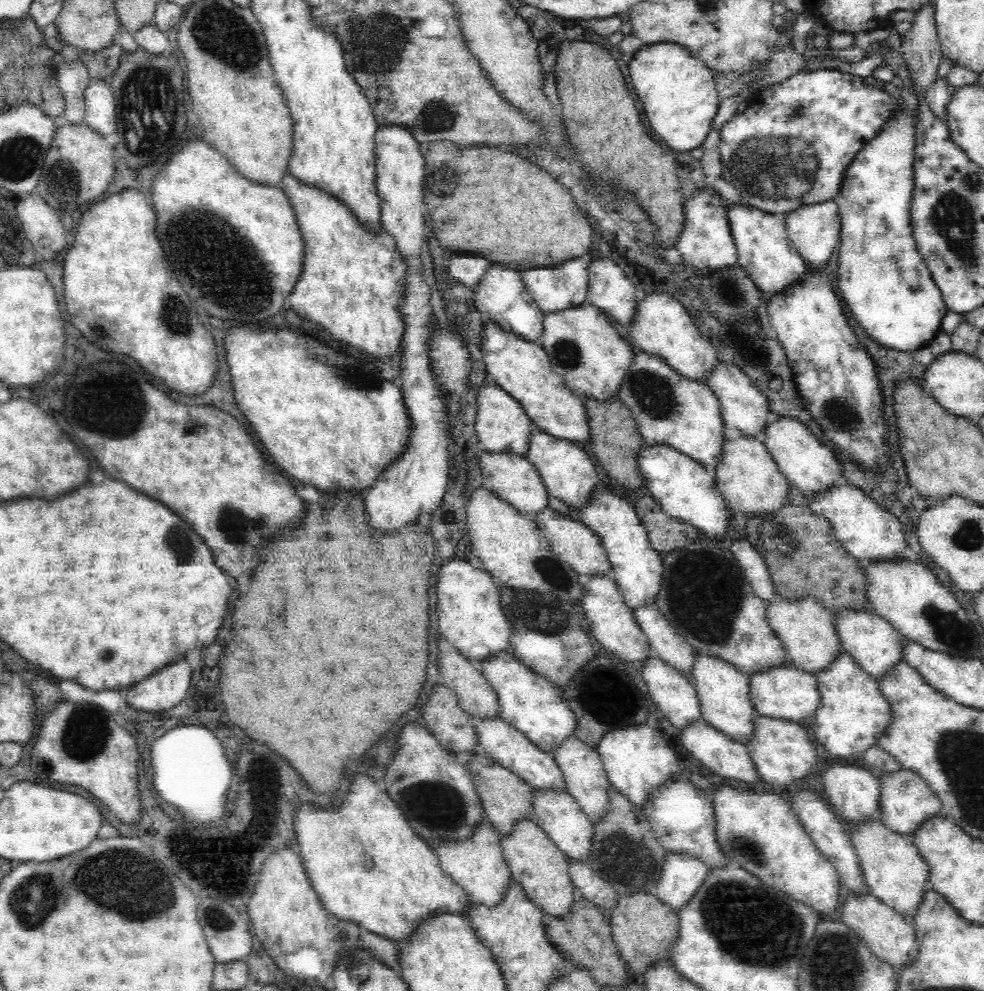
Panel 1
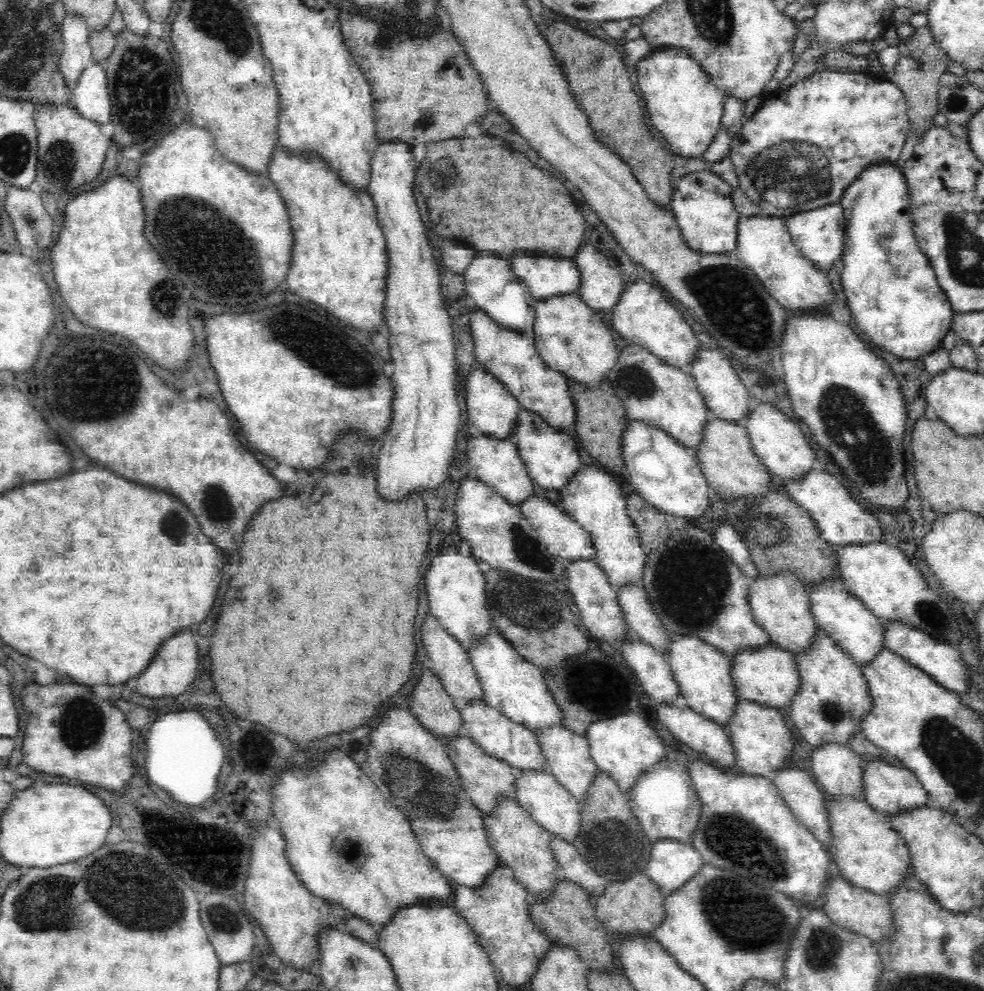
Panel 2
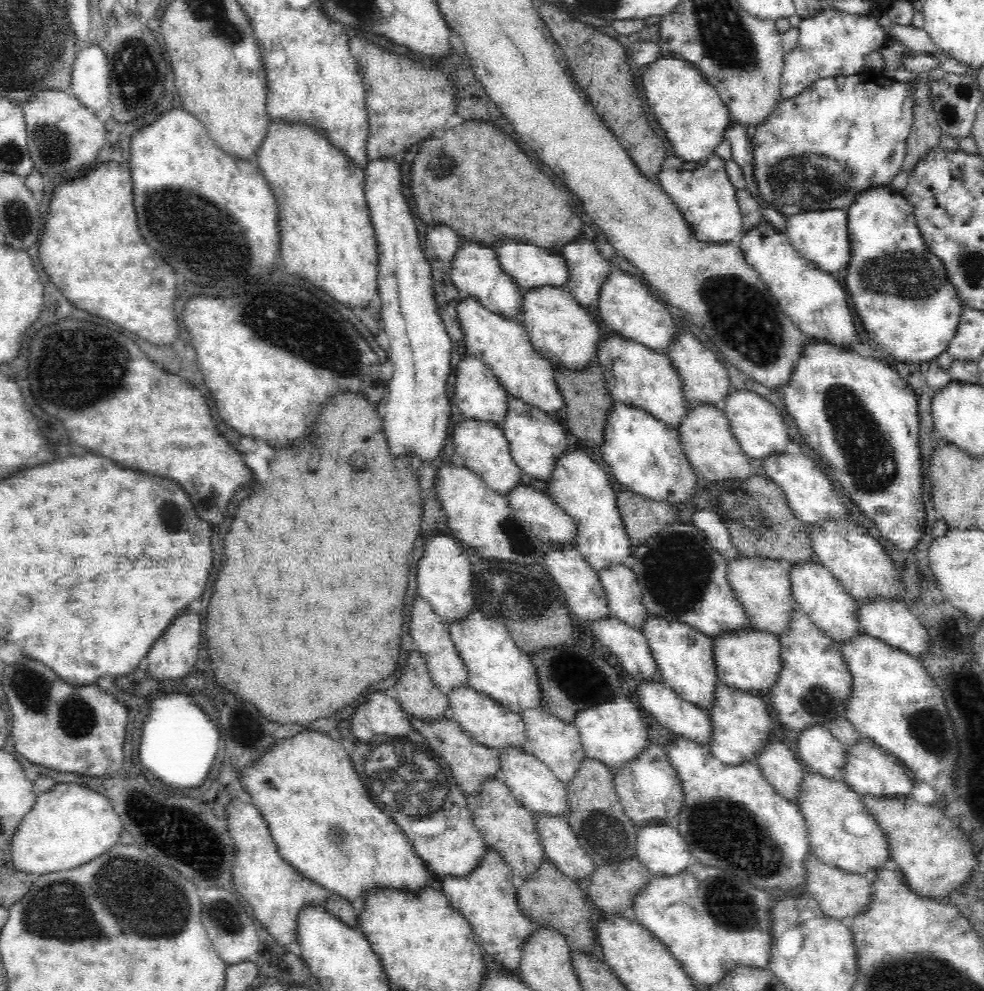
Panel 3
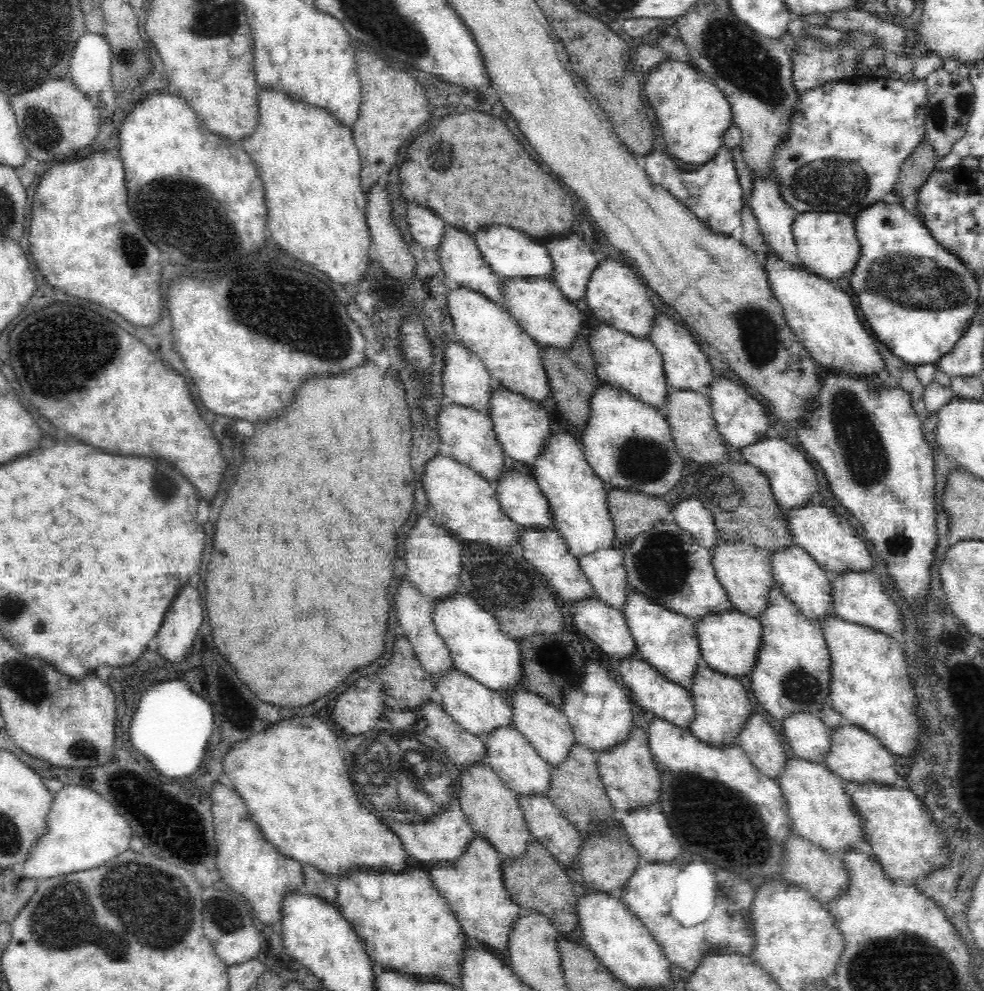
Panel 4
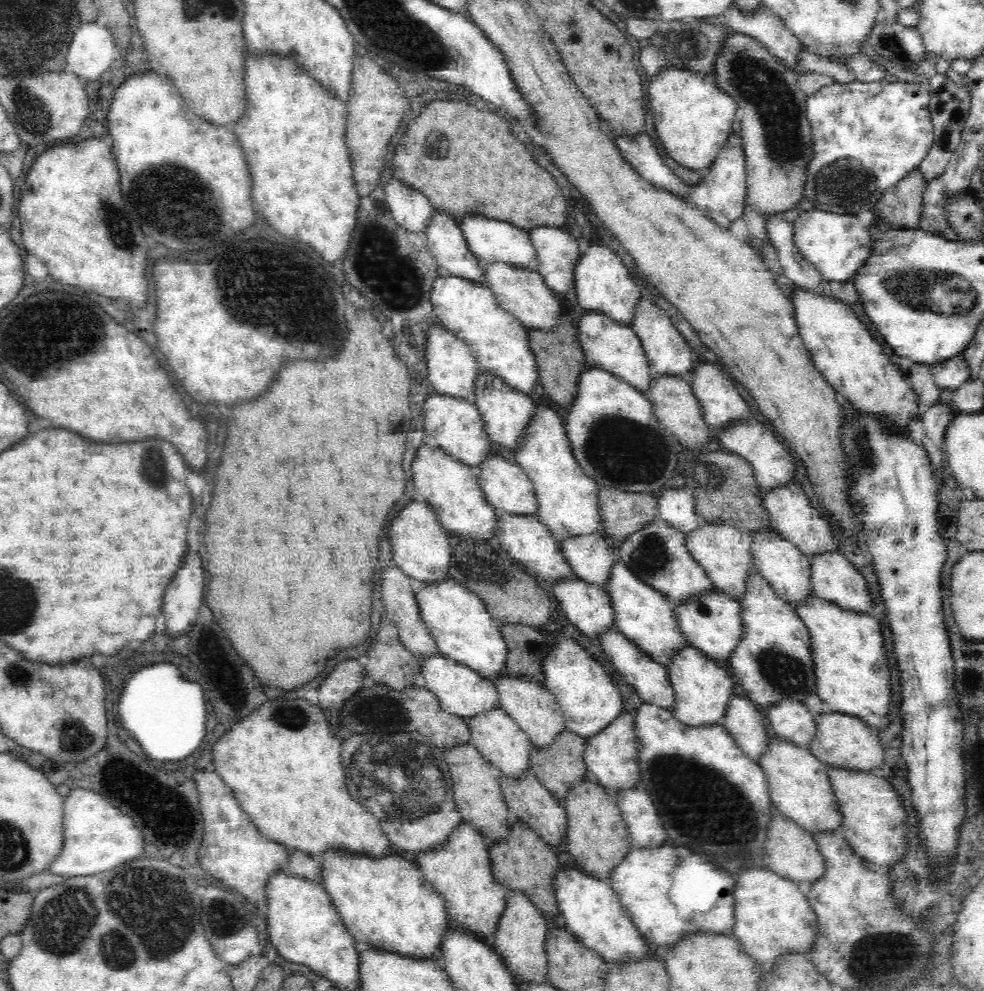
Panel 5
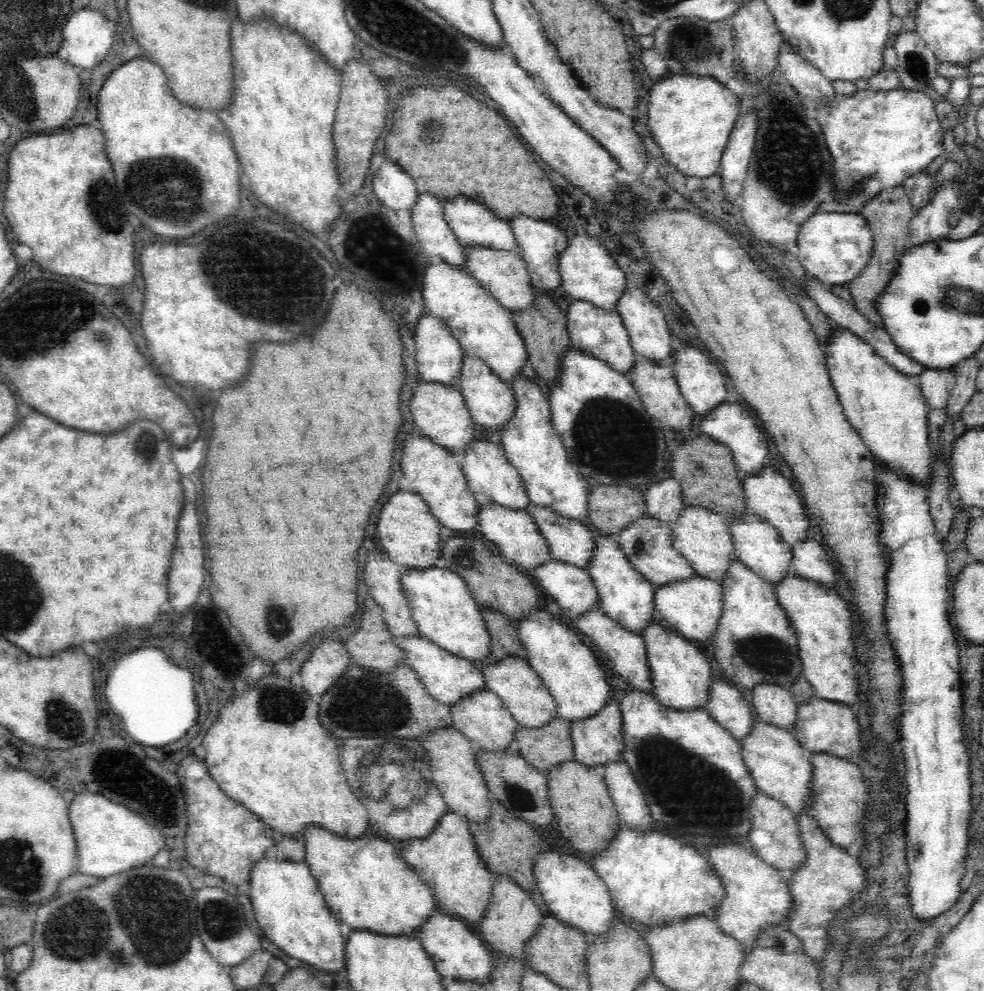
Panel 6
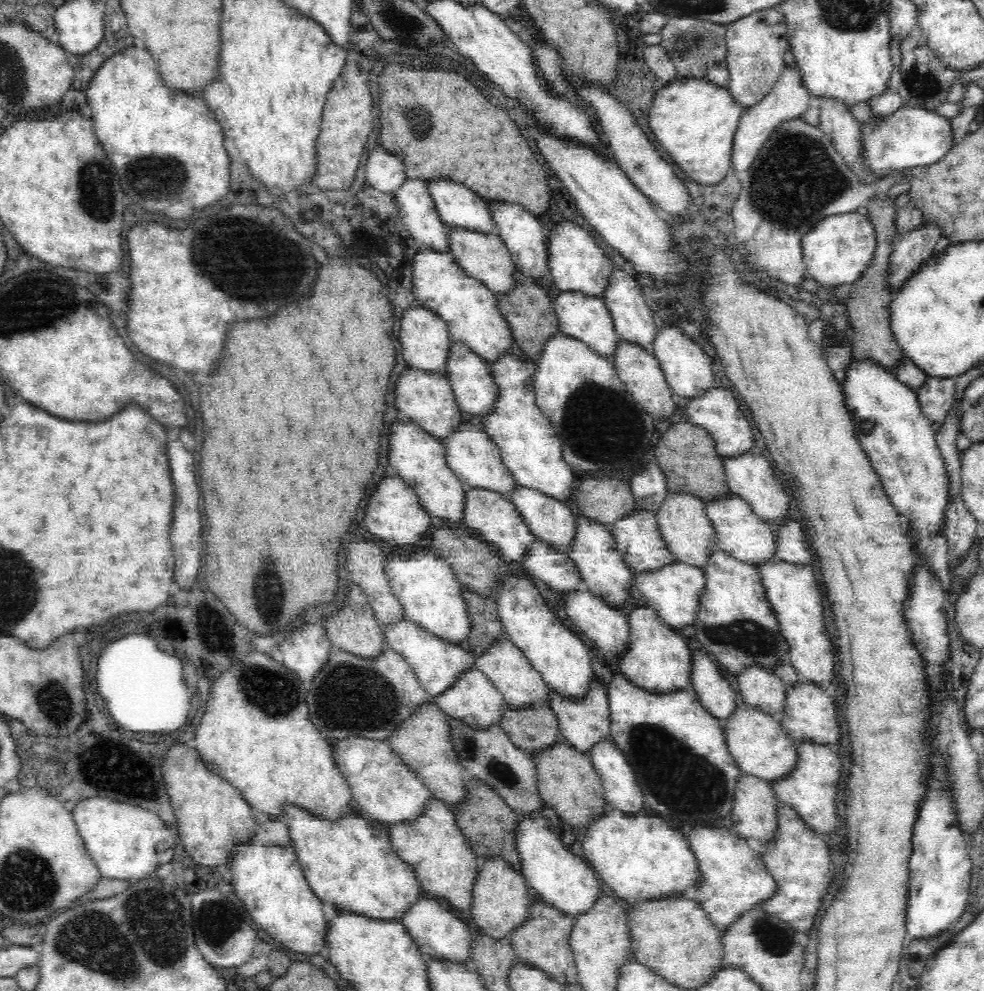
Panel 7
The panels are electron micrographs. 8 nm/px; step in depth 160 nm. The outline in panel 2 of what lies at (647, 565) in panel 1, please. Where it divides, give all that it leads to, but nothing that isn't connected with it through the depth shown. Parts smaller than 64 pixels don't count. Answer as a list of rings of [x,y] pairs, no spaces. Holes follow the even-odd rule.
[[[590,464],[580,465],[573,475],[566,481],[565,485],[559,488],[560,509],[570,515],[581,527],[591,536],[591,547],[594,549],[593,558],[602,572],[608,577],[612,588],[617,590],[620,585],[634,583],[642,584],[643,564],[645,561],[644,551],[642,550],[636,527],[632,519],[626,512],[626,497],[622,495],[620,485],[616,480],[602,471],[600,466]]]

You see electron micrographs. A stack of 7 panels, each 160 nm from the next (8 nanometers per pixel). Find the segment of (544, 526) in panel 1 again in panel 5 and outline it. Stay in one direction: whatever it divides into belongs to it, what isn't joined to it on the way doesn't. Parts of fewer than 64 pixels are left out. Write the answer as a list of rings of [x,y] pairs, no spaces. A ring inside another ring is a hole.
[[[503,456],[487,457],[478,467],[474,467],[478,483],[484,497],[497,512],[514,513],[515,515],[534,515],[538,502],[534,495],[533,484],[516,464],[506,462]]]

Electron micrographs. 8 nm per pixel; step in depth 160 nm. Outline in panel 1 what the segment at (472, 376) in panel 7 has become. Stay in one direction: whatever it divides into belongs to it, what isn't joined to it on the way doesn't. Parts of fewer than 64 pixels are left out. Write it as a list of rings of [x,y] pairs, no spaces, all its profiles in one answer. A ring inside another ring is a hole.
[[[530,425],[530,440],[525,458],[534,466],[548,496],[553,496],[568,506],[579,507],[592,496],[596,486],[601,484],[595,464],[591,462],[586,448],[555,438],[538,425]]]

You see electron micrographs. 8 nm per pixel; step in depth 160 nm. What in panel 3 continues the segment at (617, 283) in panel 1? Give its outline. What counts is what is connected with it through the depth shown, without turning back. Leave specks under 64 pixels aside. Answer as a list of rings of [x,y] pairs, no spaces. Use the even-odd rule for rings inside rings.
[[[570,242],[558,252],[567,268],[565,286],[574,300],[584,308],[594,304],[599,288],[610,272],[608,262],[590,242]]]

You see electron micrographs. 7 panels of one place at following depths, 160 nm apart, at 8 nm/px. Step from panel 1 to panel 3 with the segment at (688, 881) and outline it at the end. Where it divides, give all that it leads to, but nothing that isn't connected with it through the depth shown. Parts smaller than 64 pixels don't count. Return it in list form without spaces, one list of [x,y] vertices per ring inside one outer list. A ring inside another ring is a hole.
[[[660,821],[636,827],[635,851],[652,875],[675,875],[692,862],[682,836],[670,824]]]

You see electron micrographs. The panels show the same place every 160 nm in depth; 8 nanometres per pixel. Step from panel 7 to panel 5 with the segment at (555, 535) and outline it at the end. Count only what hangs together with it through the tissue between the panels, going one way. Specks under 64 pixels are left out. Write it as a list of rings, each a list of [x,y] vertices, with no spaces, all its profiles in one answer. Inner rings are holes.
[[[600,532],[578,533],[557,539],[559,550],[572,574],[588,583],[602,583],[605,586],[610,566],[618,553],[606,545]]]

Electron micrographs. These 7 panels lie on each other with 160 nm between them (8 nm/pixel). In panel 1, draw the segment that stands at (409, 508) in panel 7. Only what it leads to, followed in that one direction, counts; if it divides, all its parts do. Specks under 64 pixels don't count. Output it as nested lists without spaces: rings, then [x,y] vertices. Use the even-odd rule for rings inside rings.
[[[452,560],[444,564],[438,573],[436,596],[436,616],[440,622],[438,630],[466,658],[481,662],[502,649],[510,650],[509,624],[500,608],[496,580],[477,562]]]

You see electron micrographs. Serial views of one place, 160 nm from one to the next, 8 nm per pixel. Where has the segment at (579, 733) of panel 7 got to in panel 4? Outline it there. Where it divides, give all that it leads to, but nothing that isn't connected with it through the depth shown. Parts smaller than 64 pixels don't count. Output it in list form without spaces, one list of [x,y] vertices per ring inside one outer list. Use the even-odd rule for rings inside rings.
[[[640,726],[627,730],[623,741],[613,744],[610,748],[596,752],[595,767],[597,768],[603,791],[607,794],[611,806],[620,815],[636,805],[647,805],[656,802],[660,788],[658,773],[655,771],[651,754],[647,747],[647,734]]]

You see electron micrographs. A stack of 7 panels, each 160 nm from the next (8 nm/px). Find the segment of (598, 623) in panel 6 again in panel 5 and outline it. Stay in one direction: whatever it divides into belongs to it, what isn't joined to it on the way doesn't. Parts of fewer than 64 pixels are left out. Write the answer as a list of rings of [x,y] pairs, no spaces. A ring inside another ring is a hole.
[[[607,628],[598,634],[598,642],[602,646],[602,650],[606,652],[608,660],[612,662],[614,670],[622,676],[622,680],[631,684],[642,702],[654,705],[662,705],[662,707],[671,710],[673,703],[673,690],[667,679],[667,670],[665,666],[657,660],[652,659],[650,654],[645,653],[638,645],[635,645],[631,639],[626,638],[616,628]]]

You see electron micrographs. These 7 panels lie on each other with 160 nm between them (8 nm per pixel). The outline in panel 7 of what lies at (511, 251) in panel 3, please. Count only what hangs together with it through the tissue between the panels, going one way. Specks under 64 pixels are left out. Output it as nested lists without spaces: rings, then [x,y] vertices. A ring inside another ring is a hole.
[[[434,178],[427,182],[427,191],[445,225],[498,235],[498,227],[491,219],[486,202],[466,186]]]

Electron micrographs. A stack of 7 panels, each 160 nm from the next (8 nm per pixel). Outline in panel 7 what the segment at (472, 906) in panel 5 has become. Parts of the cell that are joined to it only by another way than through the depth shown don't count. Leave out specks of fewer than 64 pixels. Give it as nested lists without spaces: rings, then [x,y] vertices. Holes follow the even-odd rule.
[[[428,797],[417,817],[390,823],[383,827],[389,835],[394,852],[410,864],[422,892],[448,900],[454,908],[469,912],[471,884],[477,869],[478,857],[456,826],[448,804],[436,797]]]

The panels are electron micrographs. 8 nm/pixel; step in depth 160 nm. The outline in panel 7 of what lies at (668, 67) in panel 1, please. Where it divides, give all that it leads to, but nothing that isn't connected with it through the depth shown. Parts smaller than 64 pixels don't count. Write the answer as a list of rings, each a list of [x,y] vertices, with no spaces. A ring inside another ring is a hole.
[[[680,78],[658,87],[648,124],[662,154],[668,154],[696,182],[716,186],[732,167],[734,136],[744,112],[727,88],[706,80]]]

